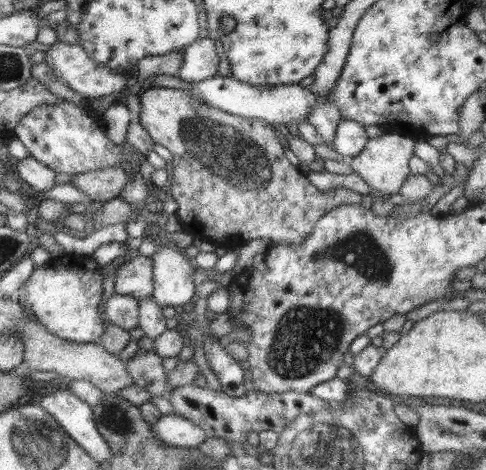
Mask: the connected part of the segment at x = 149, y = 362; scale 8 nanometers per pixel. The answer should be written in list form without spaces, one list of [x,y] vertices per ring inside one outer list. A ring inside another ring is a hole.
[[[138,348],[135,354],[125,361],[125,370],[138,387],[145,389],[151,396],[166,399],[172,389],[167,388],[160,361],[161,357],[154,351]]]

